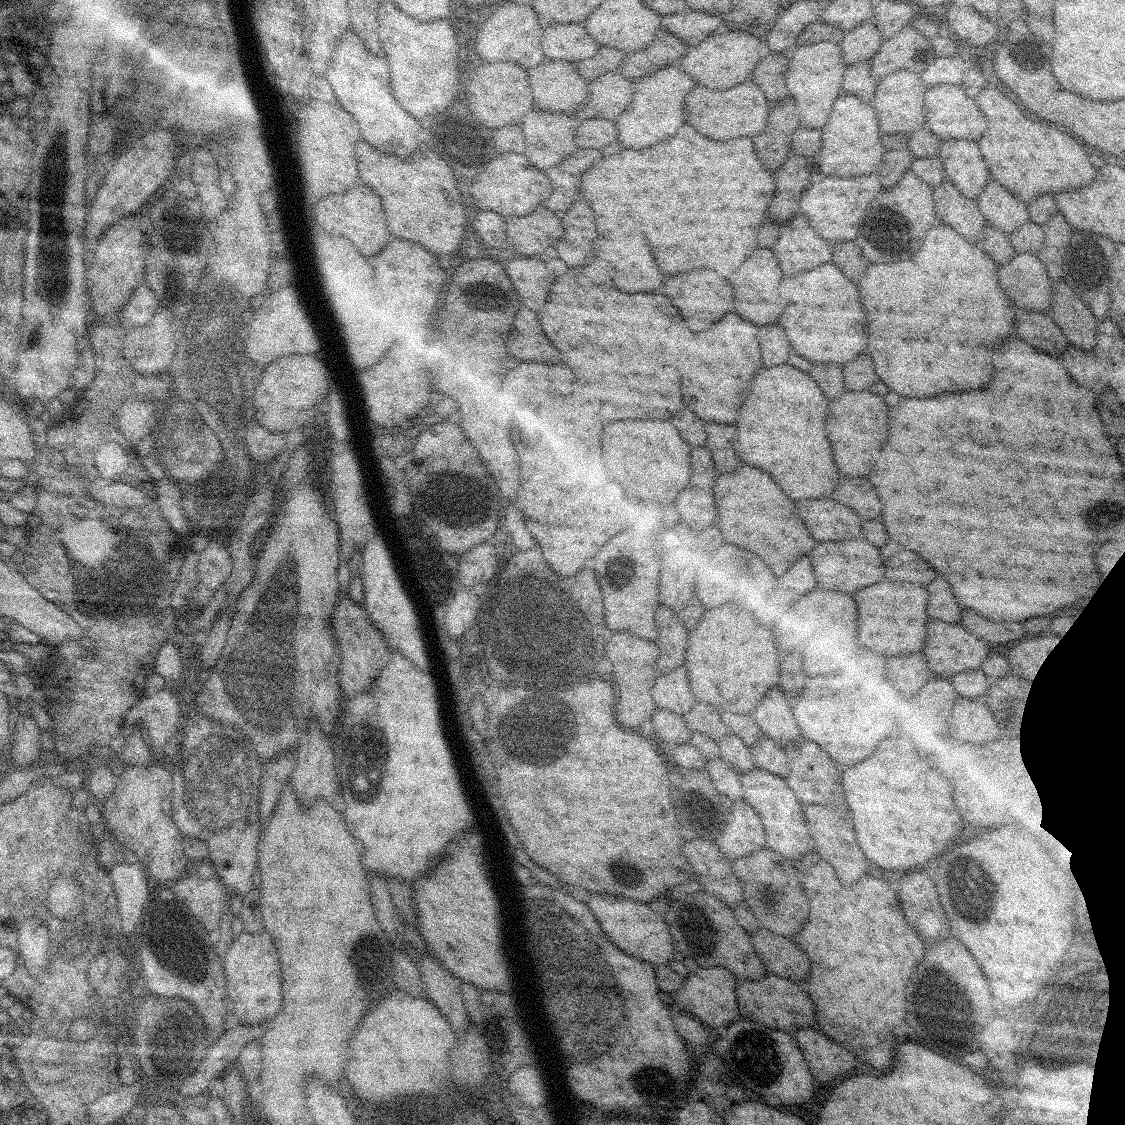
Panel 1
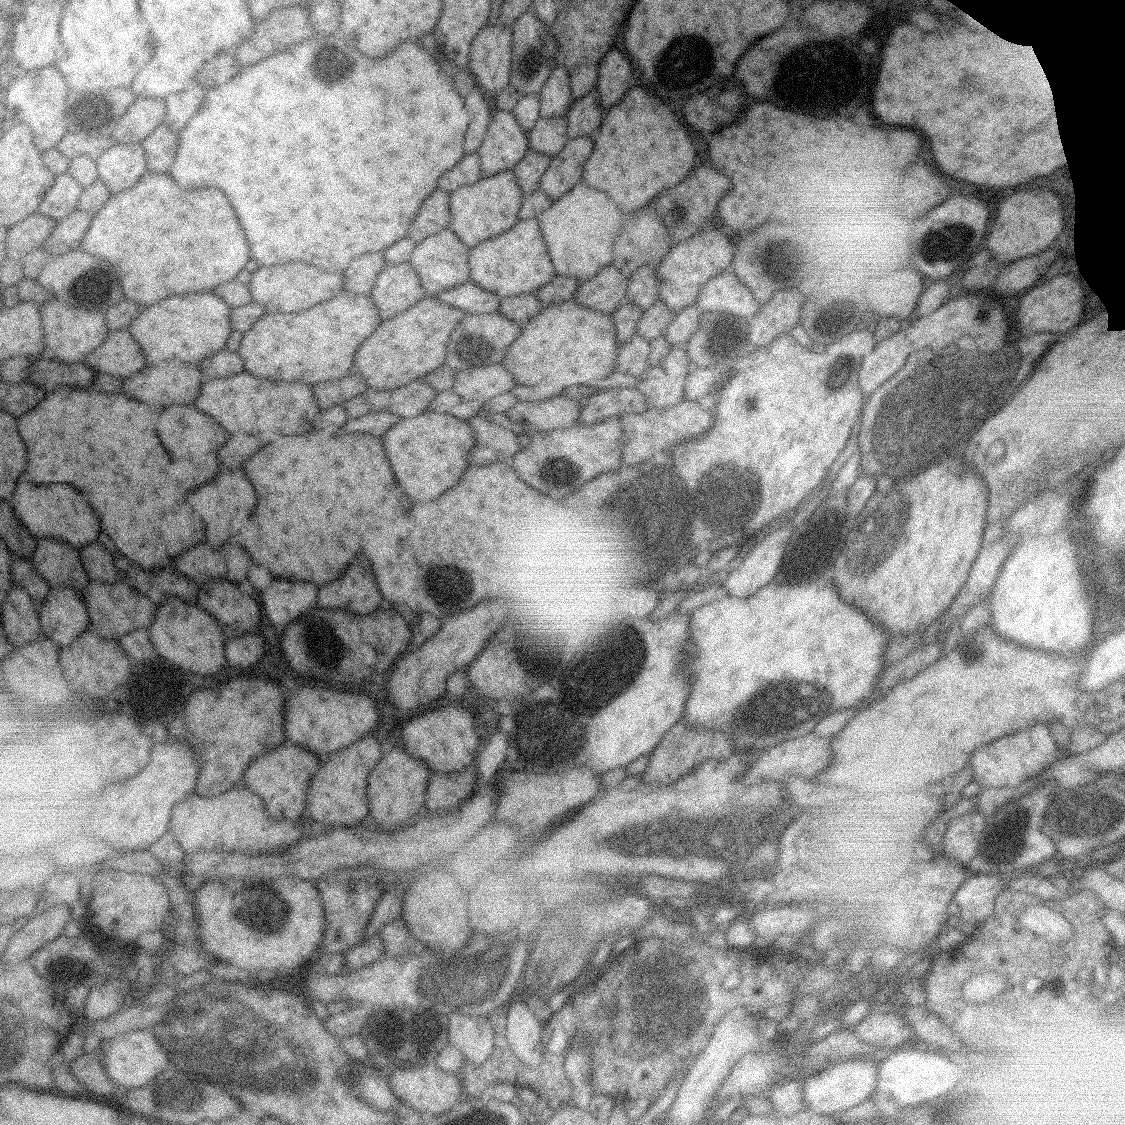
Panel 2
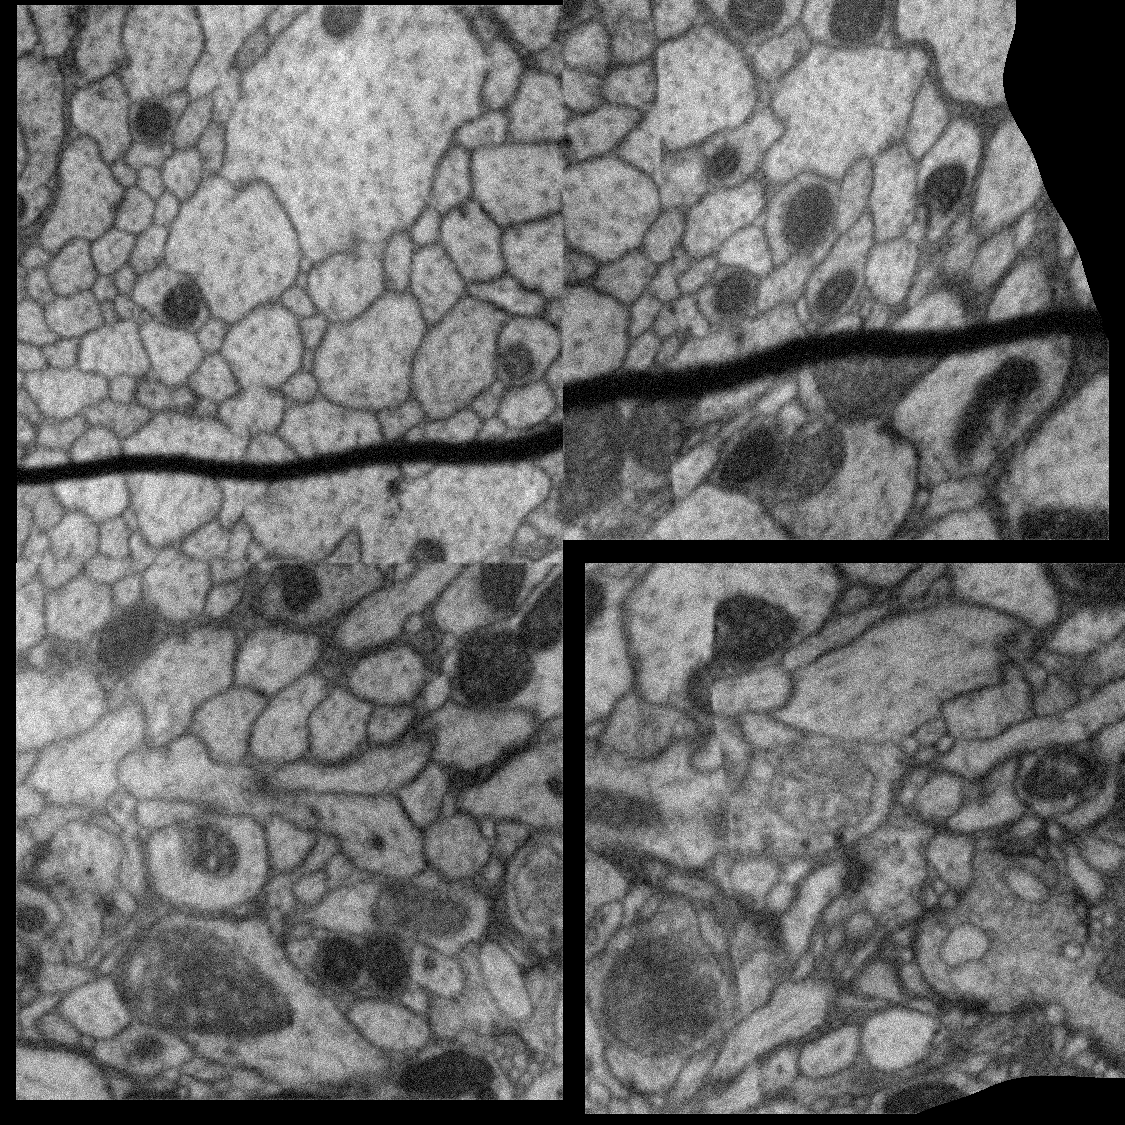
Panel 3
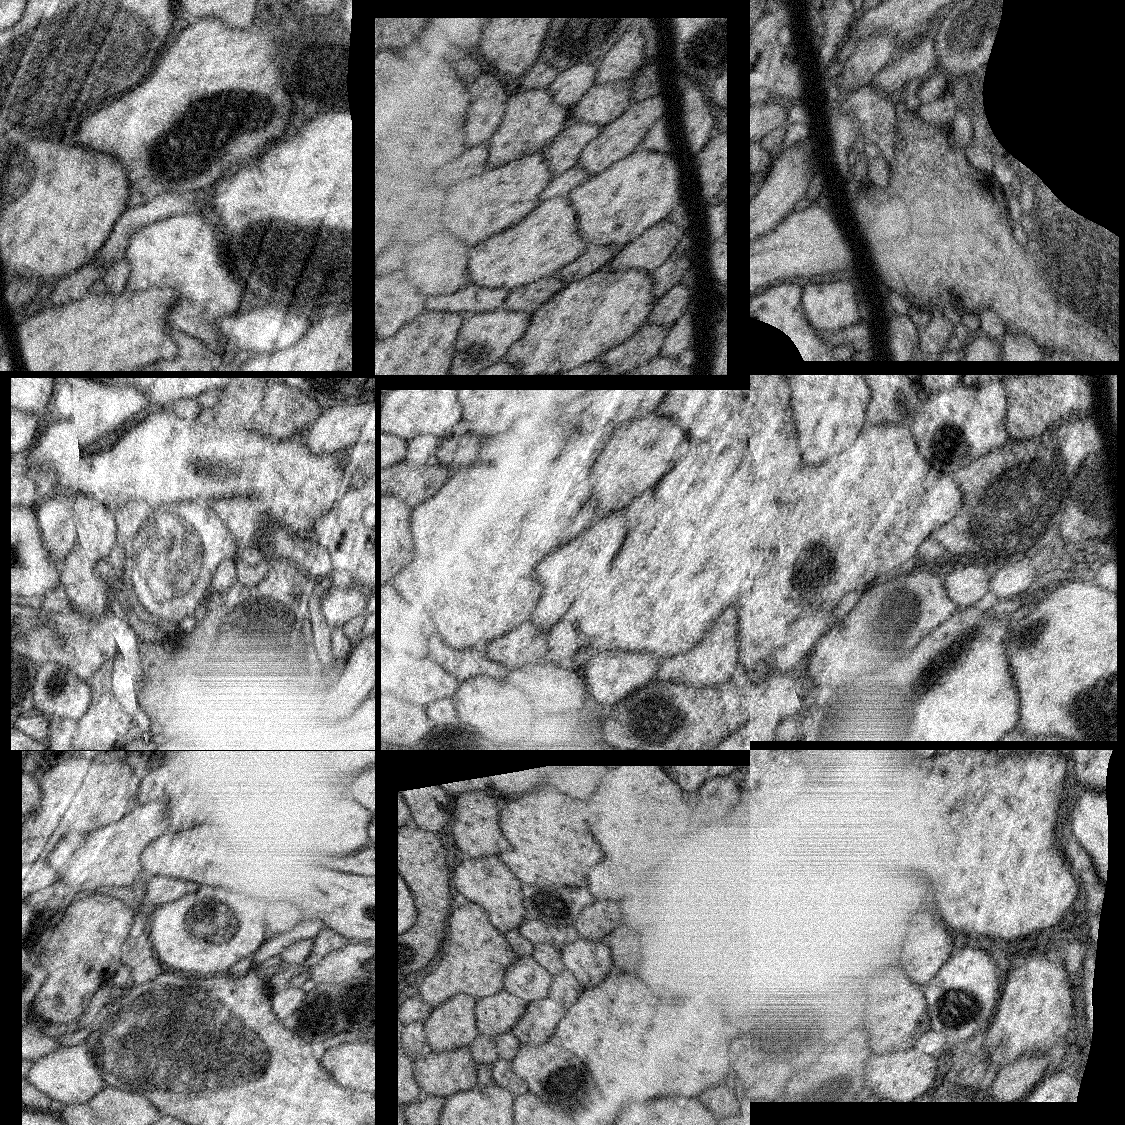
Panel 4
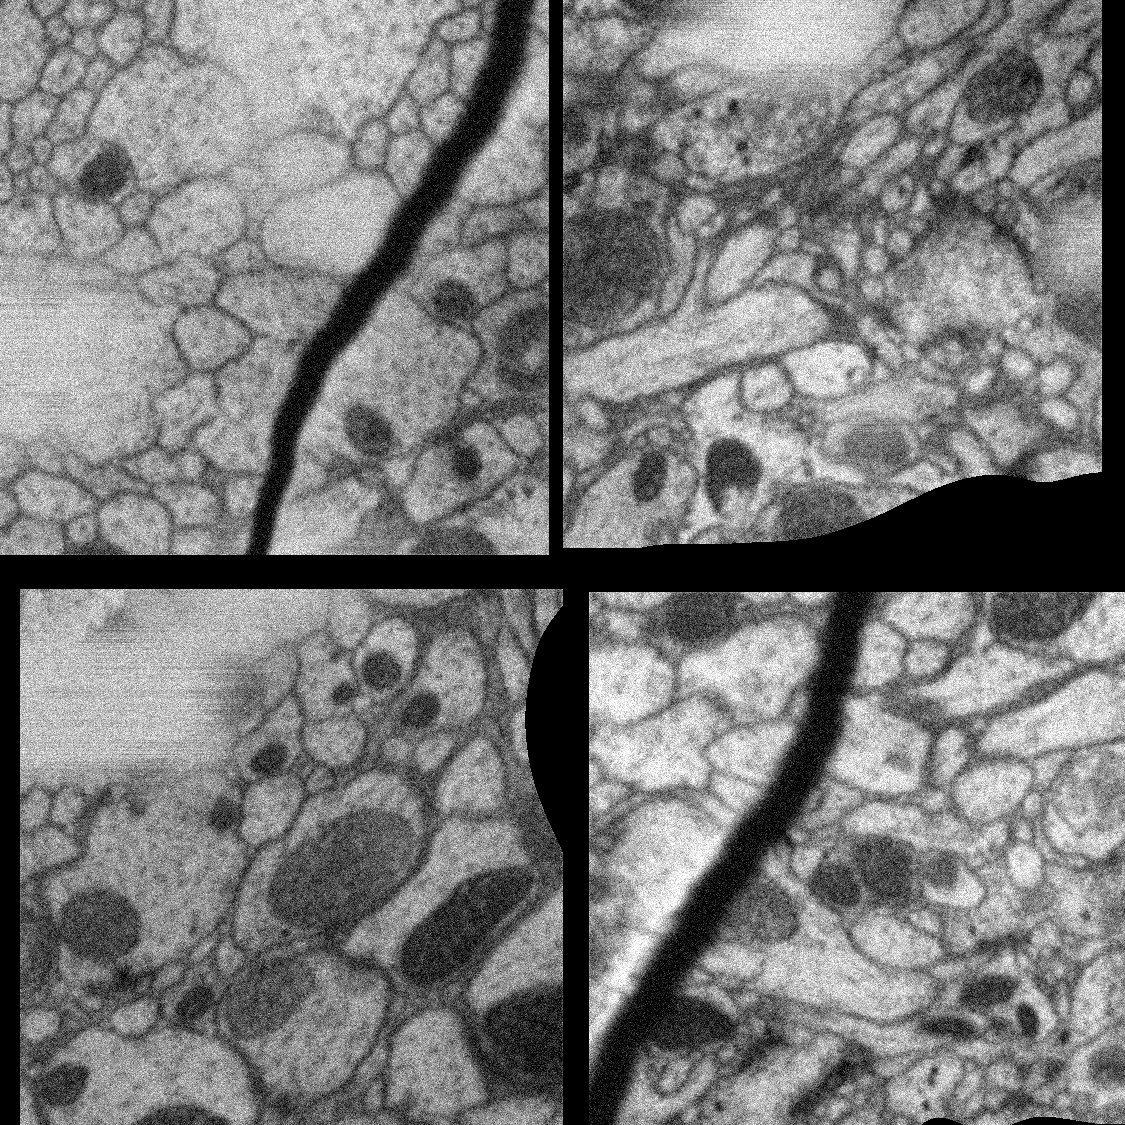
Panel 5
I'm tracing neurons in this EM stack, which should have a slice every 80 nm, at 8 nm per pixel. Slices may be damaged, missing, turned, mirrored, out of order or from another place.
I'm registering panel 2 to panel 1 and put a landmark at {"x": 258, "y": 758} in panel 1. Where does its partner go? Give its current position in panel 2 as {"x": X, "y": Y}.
{"x": 816, "y": 813}

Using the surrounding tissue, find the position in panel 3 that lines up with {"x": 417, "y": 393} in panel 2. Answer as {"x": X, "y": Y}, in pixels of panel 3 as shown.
{"x": 469, "y": 419}

